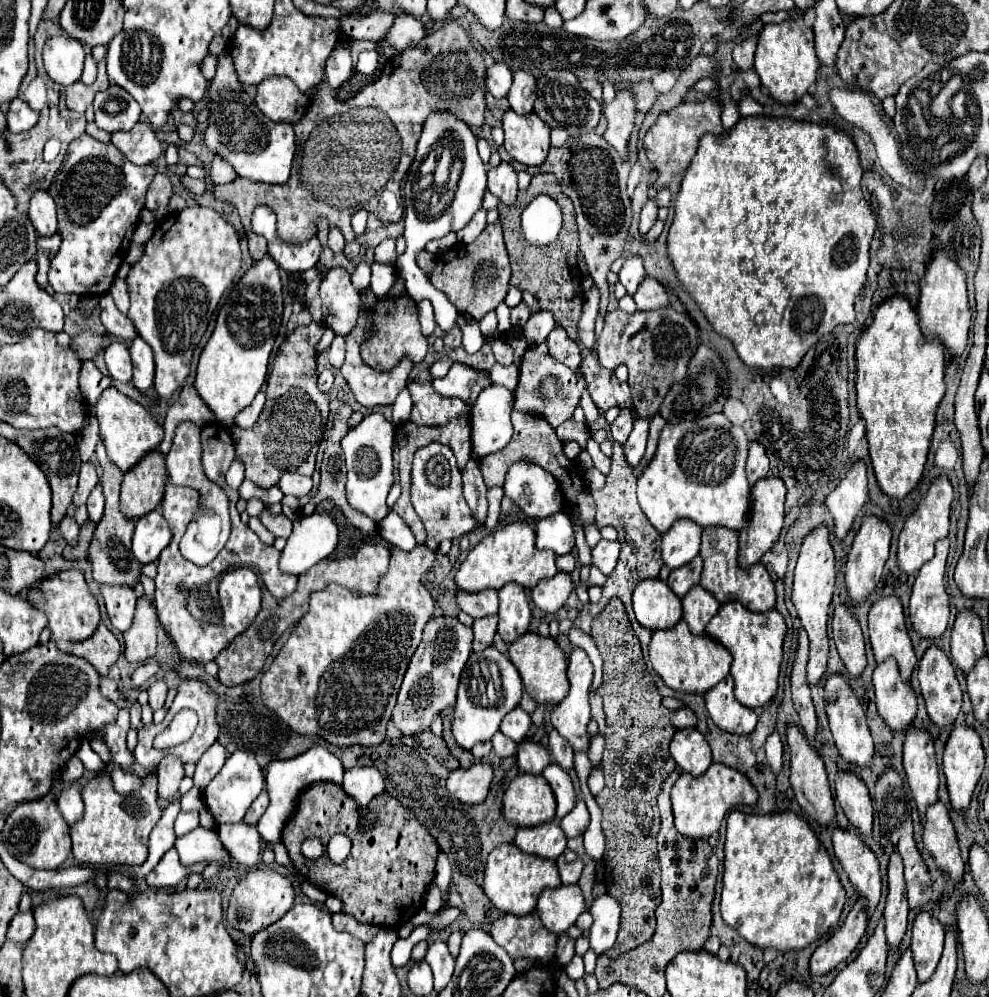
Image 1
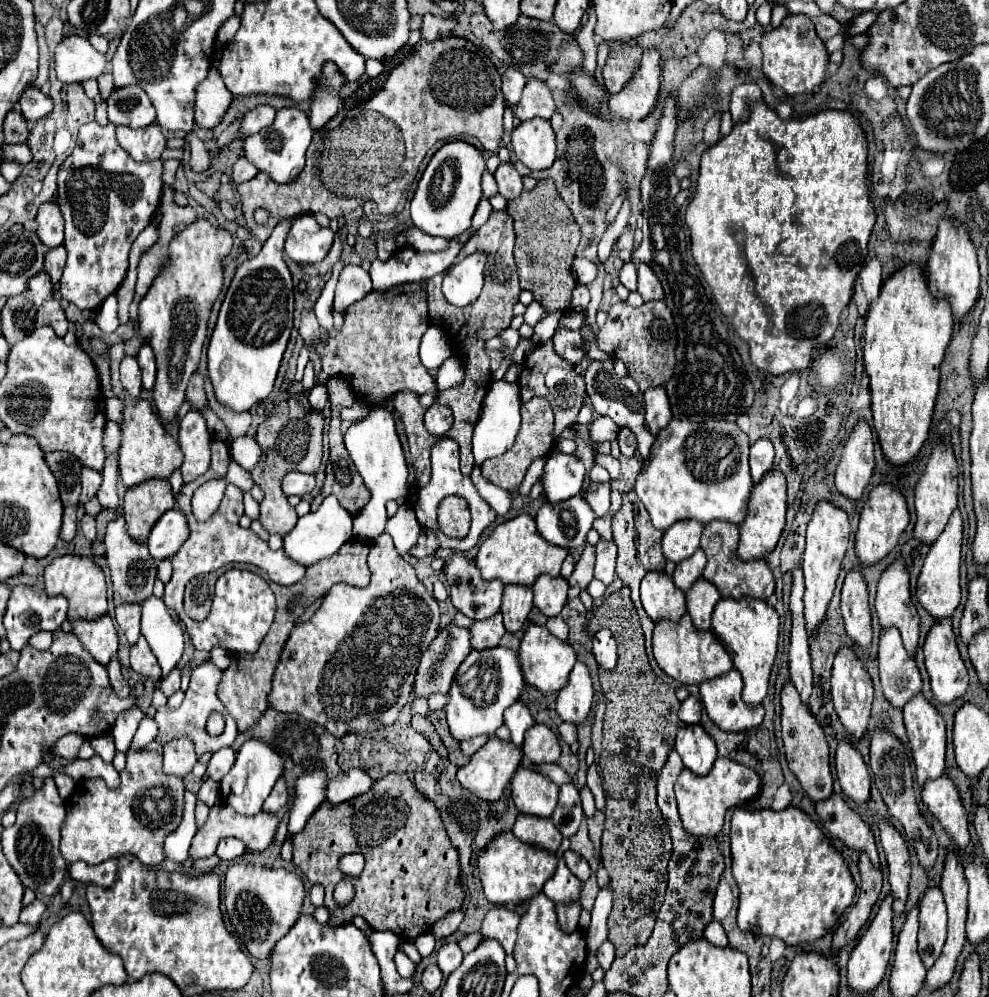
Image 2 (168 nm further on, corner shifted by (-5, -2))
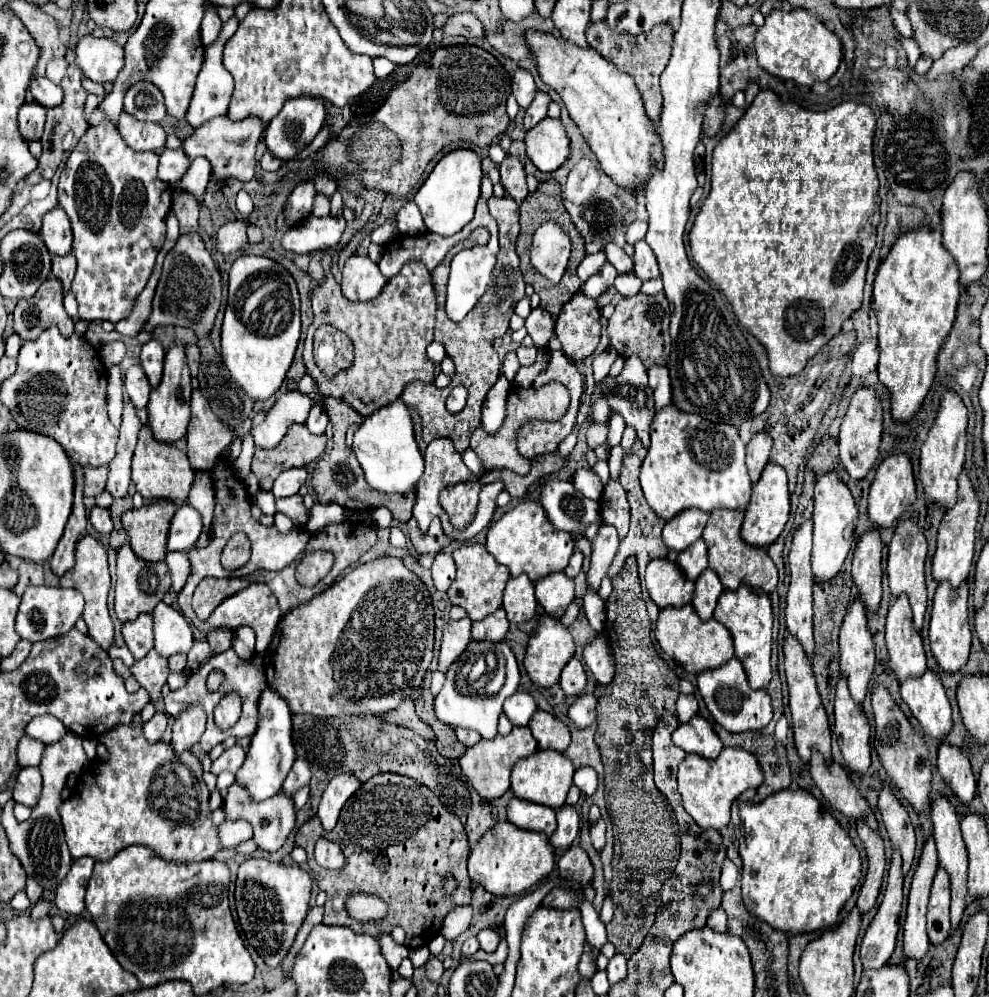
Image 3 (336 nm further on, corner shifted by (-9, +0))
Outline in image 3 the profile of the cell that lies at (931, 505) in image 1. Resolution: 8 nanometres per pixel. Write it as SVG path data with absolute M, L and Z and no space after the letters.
M944 390L938 406L938 414L934 424L922 444L920 452L920 480L930 498L934 498L942 508L952 508L956 502L956 480L964 464L966 454L966 426L968 426L968 408L964 406L962 398L954 390Z

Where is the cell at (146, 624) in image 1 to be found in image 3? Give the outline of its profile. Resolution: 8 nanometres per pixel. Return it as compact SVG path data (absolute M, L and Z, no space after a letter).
M150 650L142 660L134 662L132 674L138 684L148 690L150 700L156 702L156 698L160 698L160 688L166 684L166 678L170 674L168 660L164 660L156 650Z

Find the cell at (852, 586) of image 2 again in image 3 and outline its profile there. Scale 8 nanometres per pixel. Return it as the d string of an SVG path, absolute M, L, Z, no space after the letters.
M876 526L858 540L852 560L852 576L860 590L858 598L864 602L866 610L878 610L882 598L882 540Z

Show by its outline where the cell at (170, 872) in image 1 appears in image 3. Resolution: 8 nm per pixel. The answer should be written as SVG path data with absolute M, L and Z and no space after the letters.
M236 782L226 790L224 810L226 810L226 820L246 820L246 822L250 822L252 828L254 828L254 842L266 852L276 852L286 842L288 834L294 830L294 824L296 824L296 808L294 808L292 796L284 796L280 792L276 796L268 798L268 800L256 802Z

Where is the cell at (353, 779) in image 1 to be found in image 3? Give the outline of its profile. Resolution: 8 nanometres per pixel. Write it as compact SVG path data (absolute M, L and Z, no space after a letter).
M338 774L330 780L330 784L326 786L322 794L320 808L318 808L318 820L324 830L330 832L336 826L342 806L358 788L360 788L360 782L350 774Z

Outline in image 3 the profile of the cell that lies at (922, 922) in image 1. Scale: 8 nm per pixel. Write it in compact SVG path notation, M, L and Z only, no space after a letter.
M938 868L928 904L928 936L932 944L940 944L950 934L950 880L944 868Z

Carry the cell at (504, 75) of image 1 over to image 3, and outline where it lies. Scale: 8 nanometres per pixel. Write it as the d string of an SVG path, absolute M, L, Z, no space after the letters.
M518 68L516 74L514 74L514 80L512 80L512 94L516 96L516 100L520 104L520 110L526 110L532 104L536 92L538 92L538 88L534 84L532 74L528 70Z

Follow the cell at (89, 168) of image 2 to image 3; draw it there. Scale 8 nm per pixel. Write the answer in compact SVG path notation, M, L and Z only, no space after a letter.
M102 122L86 130L60 174L58 202L66 210L74 230L72 252L78 258L78 268L72 292L78 300L78 316L82 320L118 322L128 318L152 274L156 256L166 240L166 214L172 208L172 186L158 178L156 166L158 154L132 150L114 124Z

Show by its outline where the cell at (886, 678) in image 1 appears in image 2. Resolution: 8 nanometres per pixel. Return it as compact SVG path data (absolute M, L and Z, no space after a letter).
M890 628L880 636L878 670L884 696L894 708L902 710L910 698L920 694L920 672L914 658L910 658L904 650L902 638L896 628Z

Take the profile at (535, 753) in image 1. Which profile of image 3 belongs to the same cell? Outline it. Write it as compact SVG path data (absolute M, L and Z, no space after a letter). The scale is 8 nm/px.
M538 710L528 728L532 730L534 738L538 740L538 748L540 750L556 750L556 752L564 752L568 748L570 742L570 730L568 726L556 718L550 712L542 712Z

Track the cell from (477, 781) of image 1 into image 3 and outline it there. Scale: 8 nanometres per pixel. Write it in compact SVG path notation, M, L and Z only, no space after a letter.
M514 726L510 734L502 736L496 734L492 740L478 740L474 746L466 748L464 756L460 756L460 768L466 774L466 778L470 780L470 784L474 786L474 790L482 796L482 798L500 798L508 788L510 788L510 770L516 764L516 760L526 758L530 754L534 754L538 750L536 738L532 736L532 732L528 728L518 728Z

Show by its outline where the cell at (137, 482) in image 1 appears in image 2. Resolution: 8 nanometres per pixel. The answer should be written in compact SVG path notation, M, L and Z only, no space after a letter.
M150 478L142 484L136 484L136 488L128 488L124 496L124 518L128 534L144 542L160 514L174 506L176 500L170 482L164 478Z

